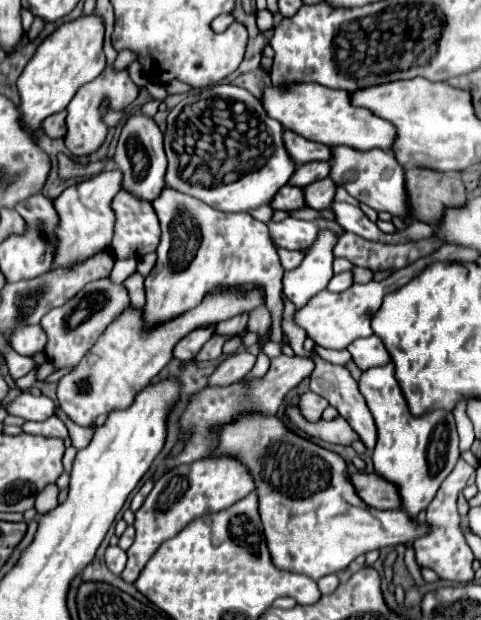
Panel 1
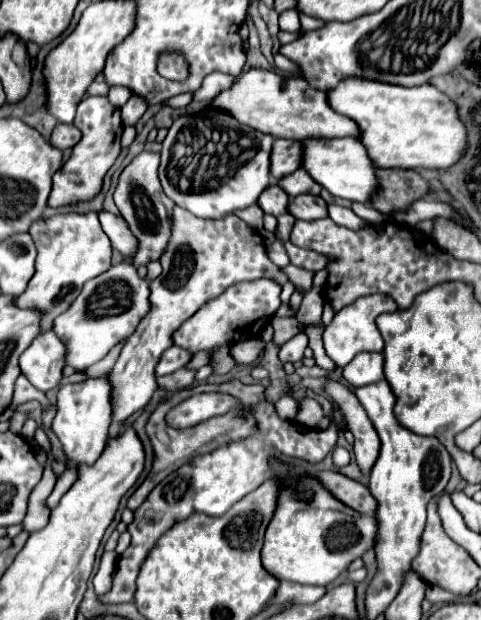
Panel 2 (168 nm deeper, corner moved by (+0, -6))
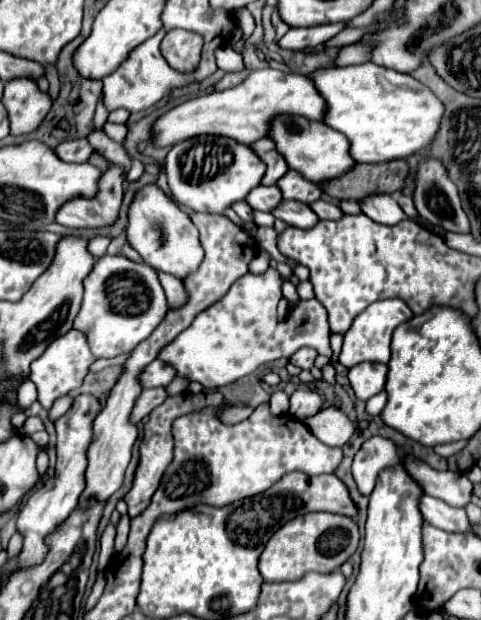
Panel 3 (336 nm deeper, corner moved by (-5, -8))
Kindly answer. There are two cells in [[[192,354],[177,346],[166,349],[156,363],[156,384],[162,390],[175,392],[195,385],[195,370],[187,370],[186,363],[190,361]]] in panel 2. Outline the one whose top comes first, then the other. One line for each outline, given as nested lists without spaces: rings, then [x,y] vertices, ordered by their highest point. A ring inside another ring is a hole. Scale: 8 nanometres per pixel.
[[[172,346],[166,349],[160,358],[160,361],[156,363],[155,375],[156,377],[167,376],[185,368],[186,363],[190,361],[192,354],[189,354],[186,350],[180,349],[177,346]]]
[[[180,368],[180,370],[176,370],[176,372],[172,372],[172,374],[167,376],[156,377],[156,384],[162,390],[169,390],[170,392],[179,391],[196,384],[194,381],[196,373],[195,370]]]

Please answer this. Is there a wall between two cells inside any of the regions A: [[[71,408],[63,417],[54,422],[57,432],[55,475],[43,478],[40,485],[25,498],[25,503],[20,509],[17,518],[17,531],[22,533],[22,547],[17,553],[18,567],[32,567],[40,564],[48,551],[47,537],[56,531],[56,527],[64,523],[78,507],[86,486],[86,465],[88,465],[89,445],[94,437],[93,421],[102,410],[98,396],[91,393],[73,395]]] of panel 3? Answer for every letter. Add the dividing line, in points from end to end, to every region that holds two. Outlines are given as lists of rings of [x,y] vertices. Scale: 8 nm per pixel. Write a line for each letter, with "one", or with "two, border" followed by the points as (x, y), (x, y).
A: one

